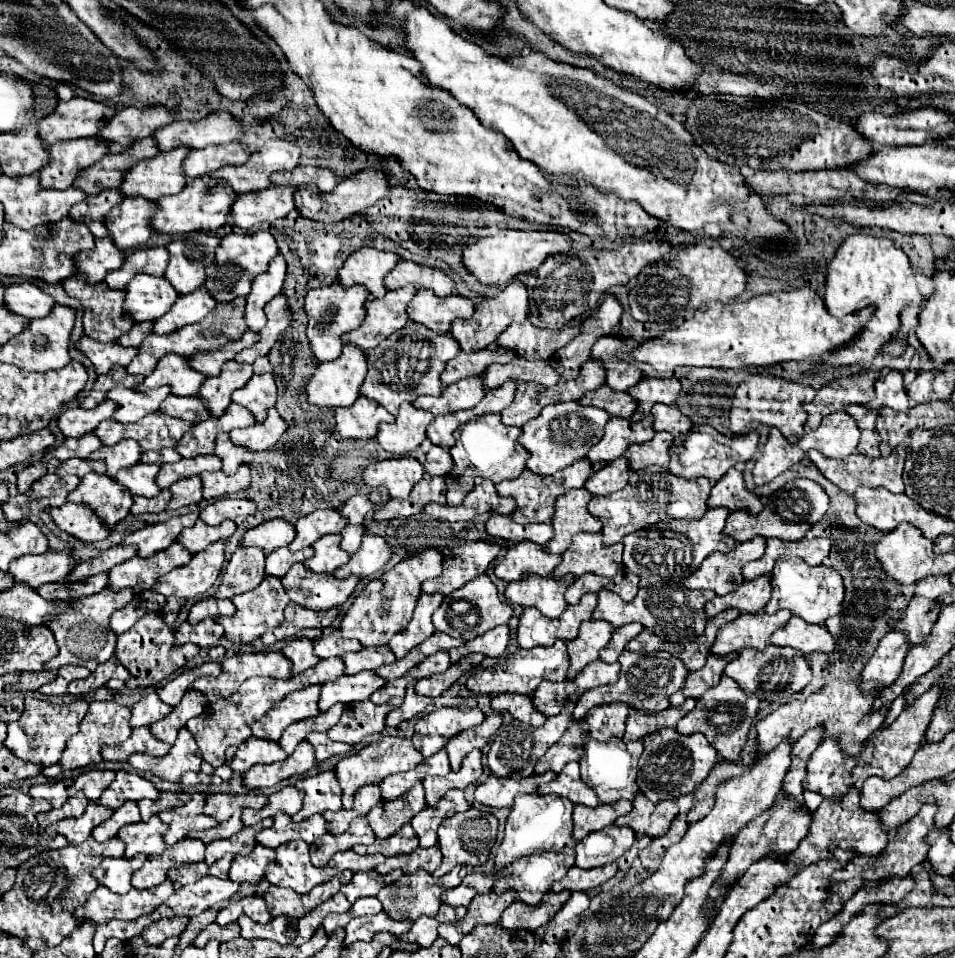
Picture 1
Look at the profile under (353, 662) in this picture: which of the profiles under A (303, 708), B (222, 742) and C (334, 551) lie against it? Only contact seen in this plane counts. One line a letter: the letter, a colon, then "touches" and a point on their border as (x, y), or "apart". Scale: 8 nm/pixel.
A: apart
B: touches (343, 665)
C: apart

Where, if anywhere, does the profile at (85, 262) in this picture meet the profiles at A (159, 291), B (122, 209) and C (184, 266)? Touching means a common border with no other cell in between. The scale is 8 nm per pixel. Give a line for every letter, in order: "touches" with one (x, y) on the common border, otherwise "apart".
A: apart
B: touches (116, 245)
C: apart

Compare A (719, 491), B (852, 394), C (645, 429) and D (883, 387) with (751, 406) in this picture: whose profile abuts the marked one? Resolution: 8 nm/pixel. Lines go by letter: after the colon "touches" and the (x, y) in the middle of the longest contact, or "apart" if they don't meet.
A: apart
B: touches (805, 410)
C: apart
D: apart

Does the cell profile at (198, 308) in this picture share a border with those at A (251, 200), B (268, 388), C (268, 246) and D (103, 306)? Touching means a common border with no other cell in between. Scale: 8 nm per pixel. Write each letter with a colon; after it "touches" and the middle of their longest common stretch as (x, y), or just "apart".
A: apart
B: apart
C: touches (210, 294)
D: apart

